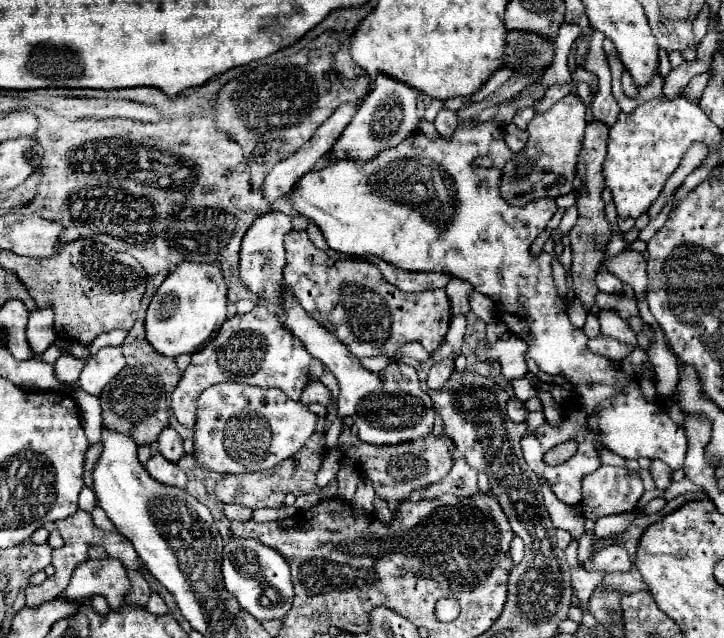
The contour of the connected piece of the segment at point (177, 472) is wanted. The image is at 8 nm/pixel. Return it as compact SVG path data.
M156 454L148 460L146 464L148 474L158 480L164 486L178 486L178 488L186 488L186 474L172 462L168 462L162 454Z

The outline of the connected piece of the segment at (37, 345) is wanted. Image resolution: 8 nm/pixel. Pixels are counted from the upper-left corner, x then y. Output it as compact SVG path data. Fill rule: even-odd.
M44 308L44 310L34 310L30 314L28 320L28 328L26 328L26 338L28 344L34 352L34 356L42 356L44 350L56 340L56 332L54 332L54 324L52 324L52 310Z

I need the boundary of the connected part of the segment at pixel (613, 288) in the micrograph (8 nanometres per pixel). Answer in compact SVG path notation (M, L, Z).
M602 268L596 274L596 286L600 292L612 292L612 294L618 294L624 288L624 284L618 276L614 276L612 272L602 270Z

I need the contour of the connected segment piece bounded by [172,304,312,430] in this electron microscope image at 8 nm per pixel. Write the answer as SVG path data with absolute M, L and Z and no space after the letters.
M256 304L248 314L236 314L228 318L218 330L216 338L208 342L200 352L192 354L190 366L184 370L178 386L172 392L172 410L180 424L192 430L196 396L218 382L246 382L262 388L280 388L292 400L300 400L300 392L308 382L308 364L312 356L300 344L300 340L284 328L278 314L266 304Z

